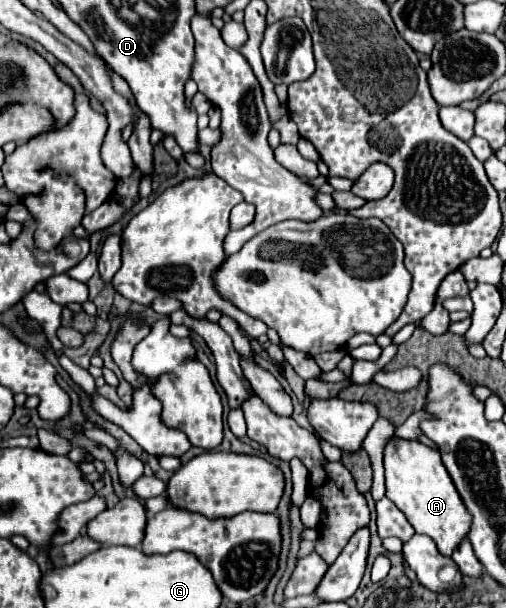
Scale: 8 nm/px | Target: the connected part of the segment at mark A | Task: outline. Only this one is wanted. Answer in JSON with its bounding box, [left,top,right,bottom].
[383,437,471,555]

